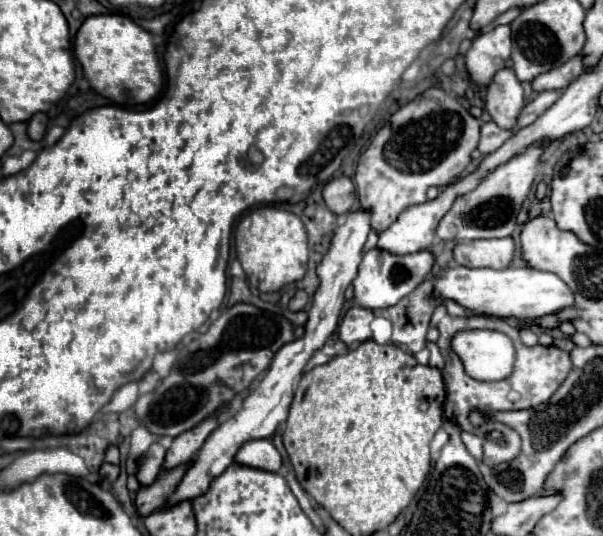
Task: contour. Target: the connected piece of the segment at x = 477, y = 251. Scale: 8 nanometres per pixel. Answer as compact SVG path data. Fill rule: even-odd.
M489 238L489 240L471 240L455 246L455 262L467 268L509 268L515 256L515 242L507 238Z

